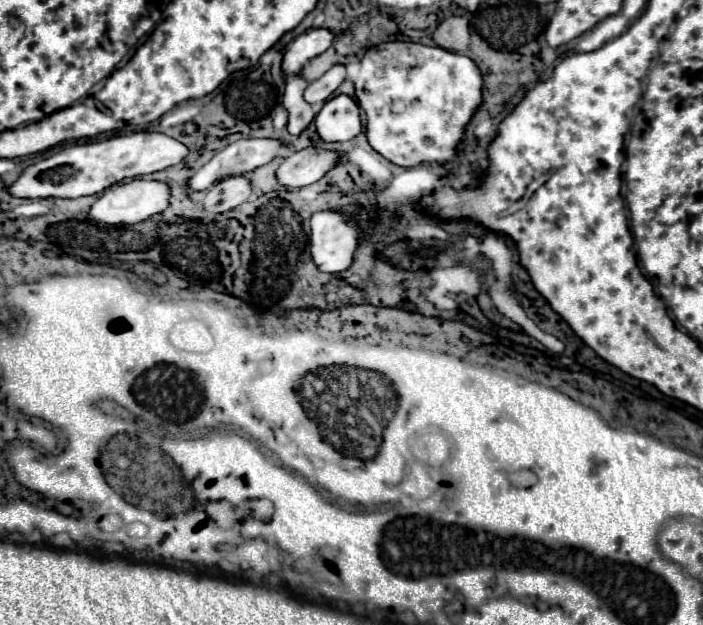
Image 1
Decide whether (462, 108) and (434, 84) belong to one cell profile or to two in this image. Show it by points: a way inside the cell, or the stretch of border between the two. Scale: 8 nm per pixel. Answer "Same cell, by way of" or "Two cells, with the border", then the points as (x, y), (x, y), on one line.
Same cell, by way of (467, 92)

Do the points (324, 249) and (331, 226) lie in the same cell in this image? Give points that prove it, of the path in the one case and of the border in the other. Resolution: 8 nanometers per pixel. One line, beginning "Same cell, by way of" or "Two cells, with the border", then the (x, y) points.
Same cell, by way of (330, 238)

